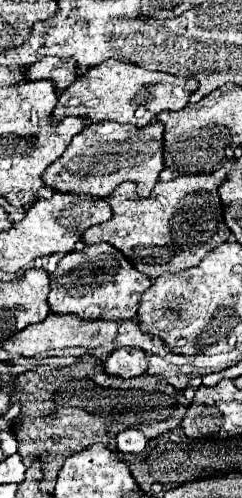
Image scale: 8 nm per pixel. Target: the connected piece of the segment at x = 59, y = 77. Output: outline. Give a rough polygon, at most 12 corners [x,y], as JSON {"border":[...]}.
{"border":[[54,56],[26,68],[24,80],[52,80],[56,90],[76,80],[74,60]]}

